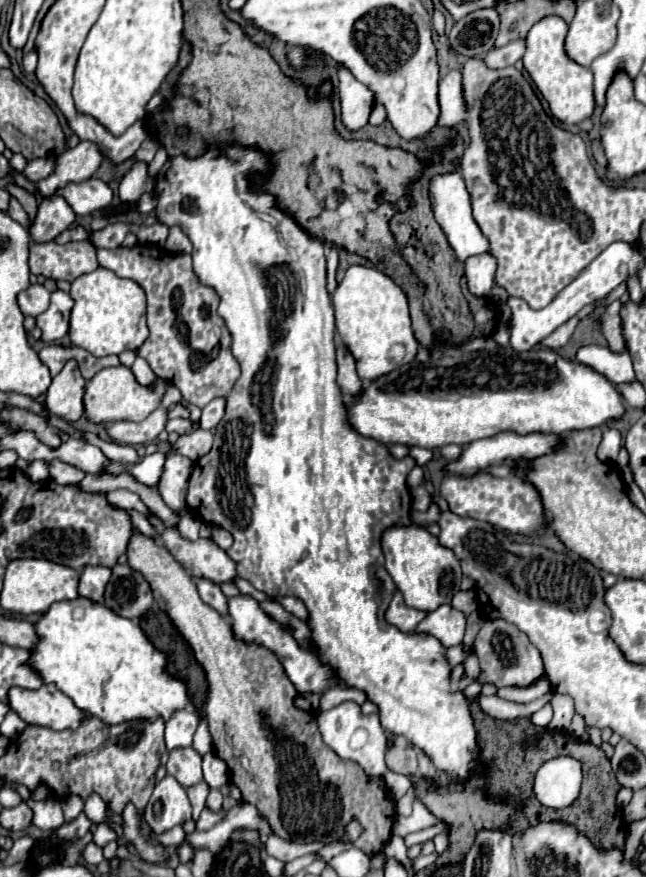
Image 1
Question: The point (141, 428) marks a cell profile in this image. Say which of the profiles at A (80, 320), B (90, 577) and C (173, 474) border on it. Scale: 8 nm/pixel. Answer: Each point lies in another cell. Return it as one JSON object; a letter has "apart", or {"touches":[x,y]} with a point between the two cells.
{"A":"apart","B":"apart","C":"apart"}

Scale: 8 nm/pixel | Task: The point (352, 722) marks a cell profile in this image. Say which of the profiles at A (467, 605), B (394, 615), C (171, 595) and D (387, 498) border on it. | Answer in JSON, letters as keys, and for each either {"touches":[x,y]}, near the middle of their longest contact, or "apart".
{"A":"apart","B":"apart","C":{"touches":[351,760]},"D":{"touches":[381,724]}}

